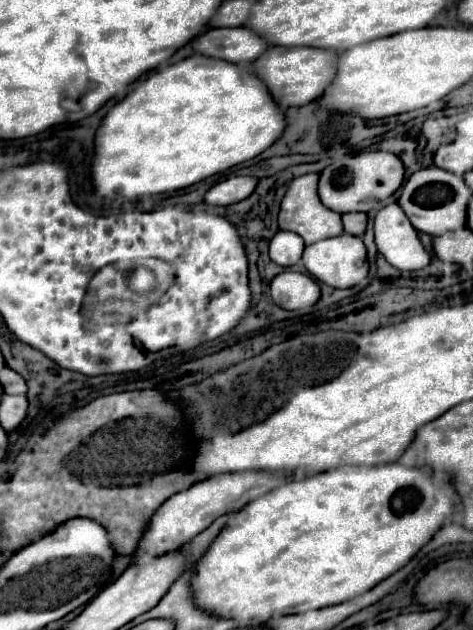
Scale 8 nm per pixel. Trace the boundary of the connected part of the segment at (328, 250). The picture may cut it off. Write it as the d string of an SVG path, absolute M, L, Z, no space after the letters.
M347 233L307 245L305 253L303 253L303 265L317 281L327 283L331 287L333 287L333 283L337 283L341 289L355 287L361 281L365 281L369 275L369 261L367 261L367 249L365 249L363 239L355 237L355 235L347 235Z

